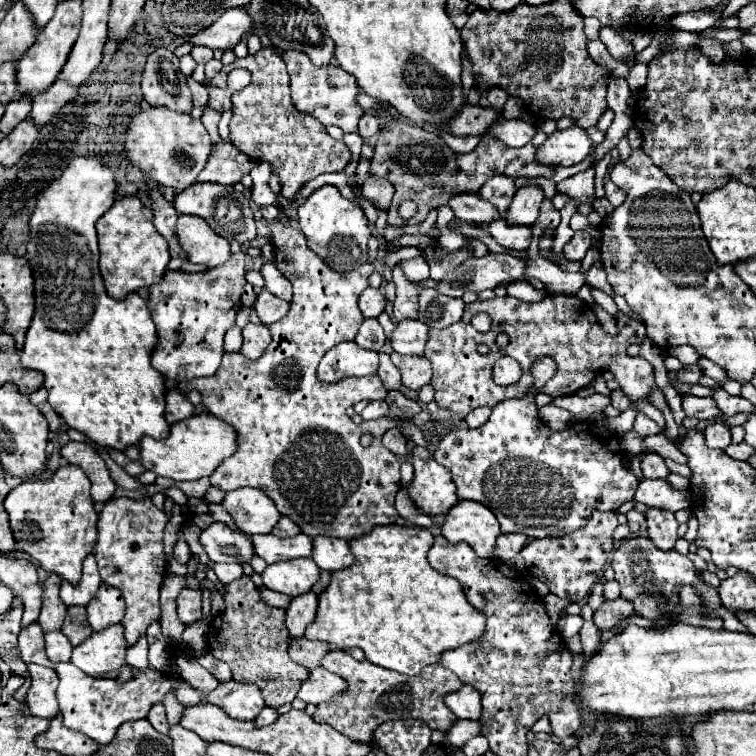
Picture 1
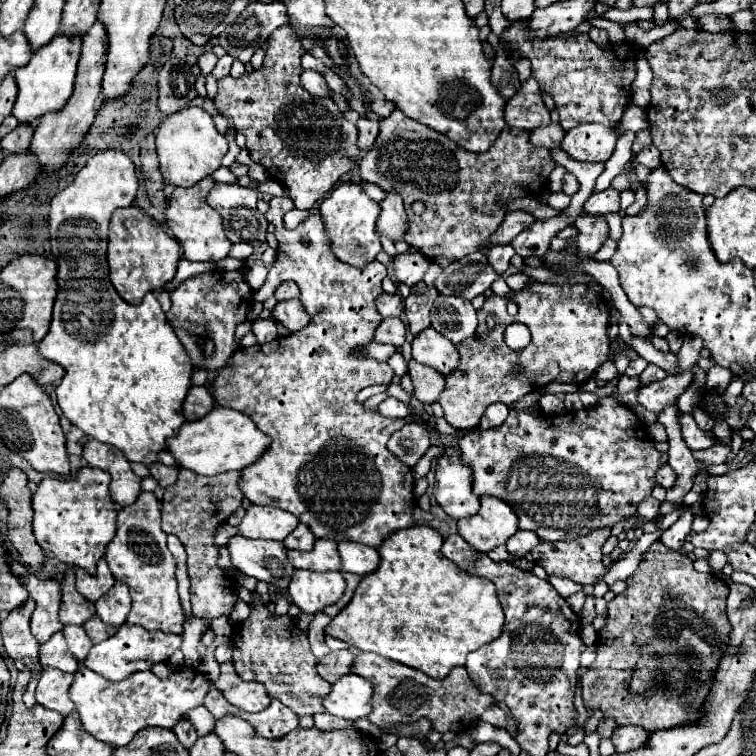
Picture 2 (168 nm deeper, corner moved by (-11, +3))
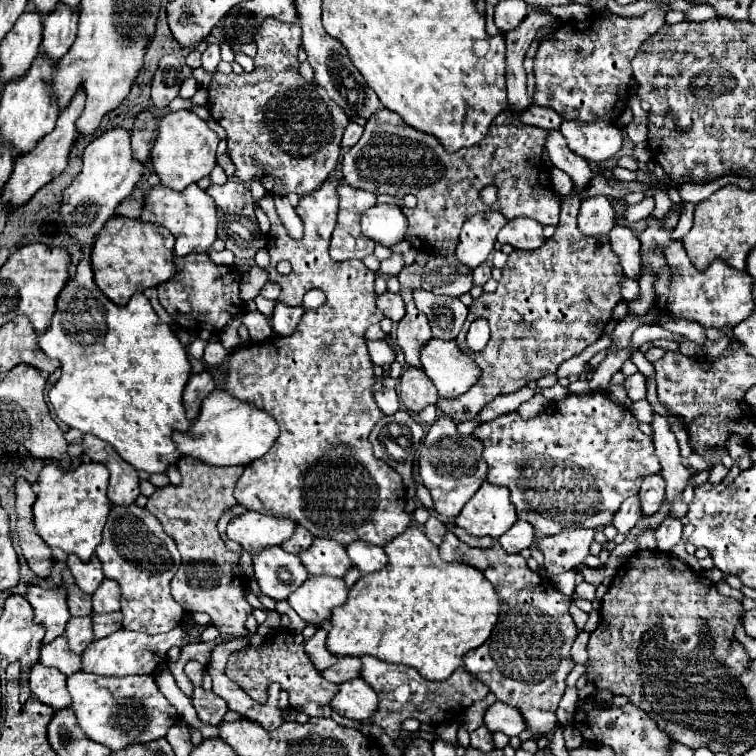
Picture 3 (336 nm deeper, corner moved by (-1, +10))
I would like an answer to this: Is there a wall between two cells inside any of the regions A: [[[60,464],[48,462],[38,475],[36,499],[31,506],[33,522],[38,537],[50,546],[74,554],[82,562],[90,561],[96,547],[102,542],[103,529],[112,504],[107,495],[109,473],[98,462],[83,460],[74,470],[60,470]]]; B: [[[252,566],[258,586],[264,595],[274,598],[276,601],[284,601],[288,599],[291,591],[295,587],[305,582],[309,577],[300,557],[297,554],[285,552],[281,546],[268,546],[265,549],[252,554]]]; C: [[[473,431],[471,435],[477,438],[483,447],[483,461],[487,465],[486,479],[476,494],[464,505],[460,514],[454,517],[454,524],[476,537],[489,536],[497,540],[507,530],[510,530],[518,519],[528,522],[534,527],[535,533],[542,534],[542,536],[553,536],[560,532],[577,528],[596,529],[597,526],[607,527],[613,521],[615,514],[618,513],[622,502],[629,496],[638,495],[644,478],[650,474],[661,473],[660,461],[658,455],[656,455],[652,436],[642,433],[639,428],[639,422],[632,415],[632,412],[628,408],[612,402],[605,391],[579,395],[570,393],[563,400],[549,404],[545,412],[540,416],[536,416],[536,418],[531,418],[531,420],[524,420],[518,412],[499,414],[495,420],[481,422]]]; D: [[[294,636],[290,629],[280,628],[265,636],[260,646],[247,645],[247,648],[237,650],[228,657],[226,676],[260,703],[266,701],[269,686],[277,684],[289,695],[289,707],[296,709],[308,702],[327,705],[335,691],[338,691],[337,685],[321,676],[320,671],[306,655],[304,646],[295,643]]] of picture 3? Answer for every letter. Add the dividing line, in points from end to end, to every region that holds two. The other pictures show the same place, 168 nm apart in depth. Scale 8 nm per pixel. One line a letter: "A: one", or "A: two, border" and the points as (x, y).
A: one
B: one
C: two, border (485, 481), (503, 485), (507, 489), (510, 501), (515, 507), (516, 515), (519, 518)
D: one

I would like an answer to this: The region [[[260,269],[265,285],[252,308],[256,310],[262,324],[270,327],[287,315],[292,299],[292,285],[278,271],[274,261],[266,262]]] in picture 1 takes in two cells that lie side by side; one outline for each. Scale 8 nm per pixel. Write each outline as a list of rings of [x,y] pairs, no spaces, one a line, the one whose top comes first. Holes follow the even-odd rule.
[[[274,261],[266,262],[260,269],[265,281],[264,289],[290,303],[292,299],[292,285],[289,283],[289,280],[278,271]]]
[[[263,288],[262,292],[258,293],[252,308],[256,310],[262,324],[270,327],[287,315],[290,303]]]

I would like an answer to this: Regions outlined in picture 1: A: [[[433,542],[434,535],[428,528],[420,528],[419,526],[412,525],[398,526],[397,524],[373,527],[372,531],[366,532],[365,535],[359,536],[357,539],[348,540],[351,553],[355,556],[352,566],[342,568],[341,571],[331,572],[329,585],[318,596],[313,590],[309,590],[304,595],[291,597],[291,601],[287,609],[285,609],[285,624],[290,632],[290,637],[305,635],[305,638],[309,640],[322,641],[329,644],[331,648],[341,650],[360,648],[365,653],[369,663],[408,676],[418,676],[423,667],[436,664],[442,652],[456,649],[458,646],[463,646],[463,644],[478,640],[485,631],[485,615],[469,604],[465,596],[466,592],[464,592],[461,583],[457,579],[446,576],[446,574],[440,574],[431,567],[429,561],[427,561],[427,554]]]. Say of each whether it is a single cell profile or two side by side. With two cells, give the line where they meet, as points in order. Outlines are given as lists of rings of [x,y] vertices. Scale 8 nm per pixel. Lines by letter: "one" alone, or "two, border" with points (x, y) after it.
A: two, border (318, 596), (315, 615), (304, 628), (304, 634)

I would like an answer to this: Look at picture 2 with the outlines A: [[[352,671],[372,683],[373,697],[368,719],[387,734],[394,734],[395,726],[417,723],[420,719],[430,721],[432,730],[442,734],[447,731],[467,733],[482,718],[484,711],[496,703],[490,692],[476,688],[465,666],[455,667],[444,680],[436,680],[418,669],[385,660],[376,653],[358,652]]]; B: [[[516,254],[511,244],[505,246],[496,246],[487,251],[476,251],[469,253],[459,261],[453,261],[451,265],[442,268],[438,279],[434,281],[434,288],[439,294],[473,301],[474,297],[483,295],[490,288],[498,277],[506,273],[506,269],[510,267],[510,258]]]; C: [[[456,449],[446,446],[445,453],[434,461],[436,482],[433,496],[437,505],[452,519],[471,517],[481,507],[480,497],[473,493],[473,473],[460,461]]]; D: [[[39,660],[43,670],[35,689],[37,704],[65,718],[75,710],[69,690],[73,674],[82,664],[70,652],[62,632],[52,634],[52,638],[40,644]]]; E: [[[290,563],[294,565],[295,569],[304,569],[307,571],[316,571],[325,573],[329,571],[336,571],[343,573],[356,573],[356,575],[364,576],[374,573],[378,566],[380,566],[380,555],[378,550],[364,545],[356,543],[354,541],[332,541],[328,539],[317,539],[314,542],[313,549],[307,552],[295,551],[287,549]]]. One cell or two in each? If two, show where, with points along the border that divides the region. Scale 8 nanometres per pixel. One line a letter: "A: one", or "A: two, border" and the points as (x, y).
A: one
B: two, border (485, 251), (487, 262), (500, 275)
C: one
D: two, border (43, 667), (46, 665), (54, 666), (72, 674)
E: two, border (338, 542), (336, 550), (339, 553), (340, 567), (343, 570)

